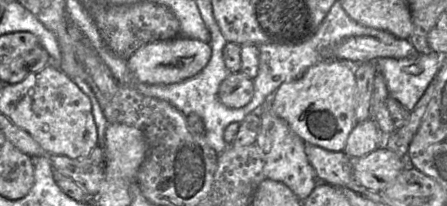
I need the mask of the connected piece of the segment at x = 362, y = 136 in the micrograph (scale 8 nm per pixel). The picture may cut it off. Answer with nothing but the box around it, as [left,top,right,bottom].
[344,119,385,158]

